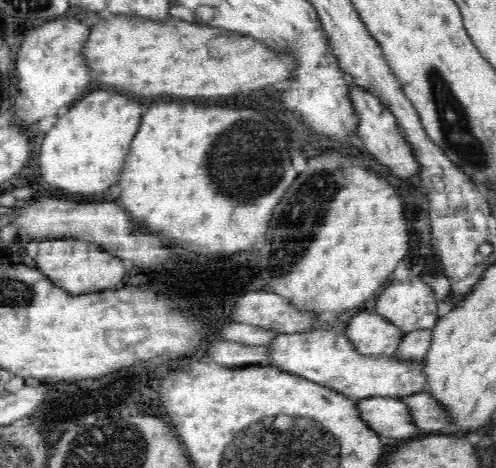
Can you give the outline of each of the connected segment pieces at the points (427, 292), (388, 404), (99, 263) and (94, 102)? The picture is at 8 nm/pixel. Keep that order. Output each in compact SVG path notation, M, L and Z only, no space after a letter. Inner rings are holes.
M412 274L406 282L380 290L379 296L374 313L401 334L431 331L436 326L438 304L431 288L419 276Z
M372 396L372 398L364 398L356 402L356 412L360 416L360 420L364 422L364 426L368 430L372 430L378 436L384 438L408 438L412 436L412 422L408 420L408 410L404 408L404 404L400 404L396 398L390 396Z
M56 240L40 244L36 260L32 263L41 276L54 286L62 288L70 296L82 296L90 292L102 292L118 286L122 282L122 266L120 262L110 256L104 256L97 246L79 240ZM104 274L104 276L100 276Z
M88 92L60 117L38 152L42 180L68 194L102 194L120 180L130 142L138 132L140 106L110 92Z

